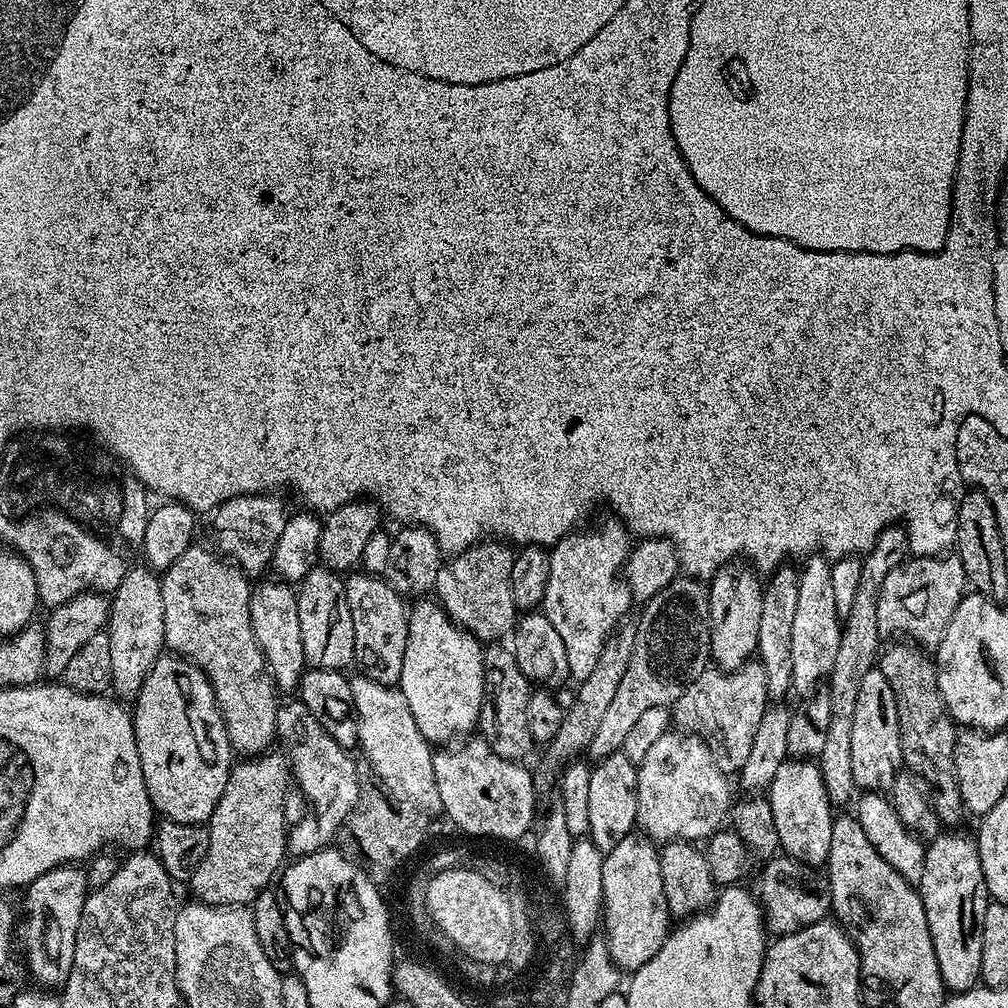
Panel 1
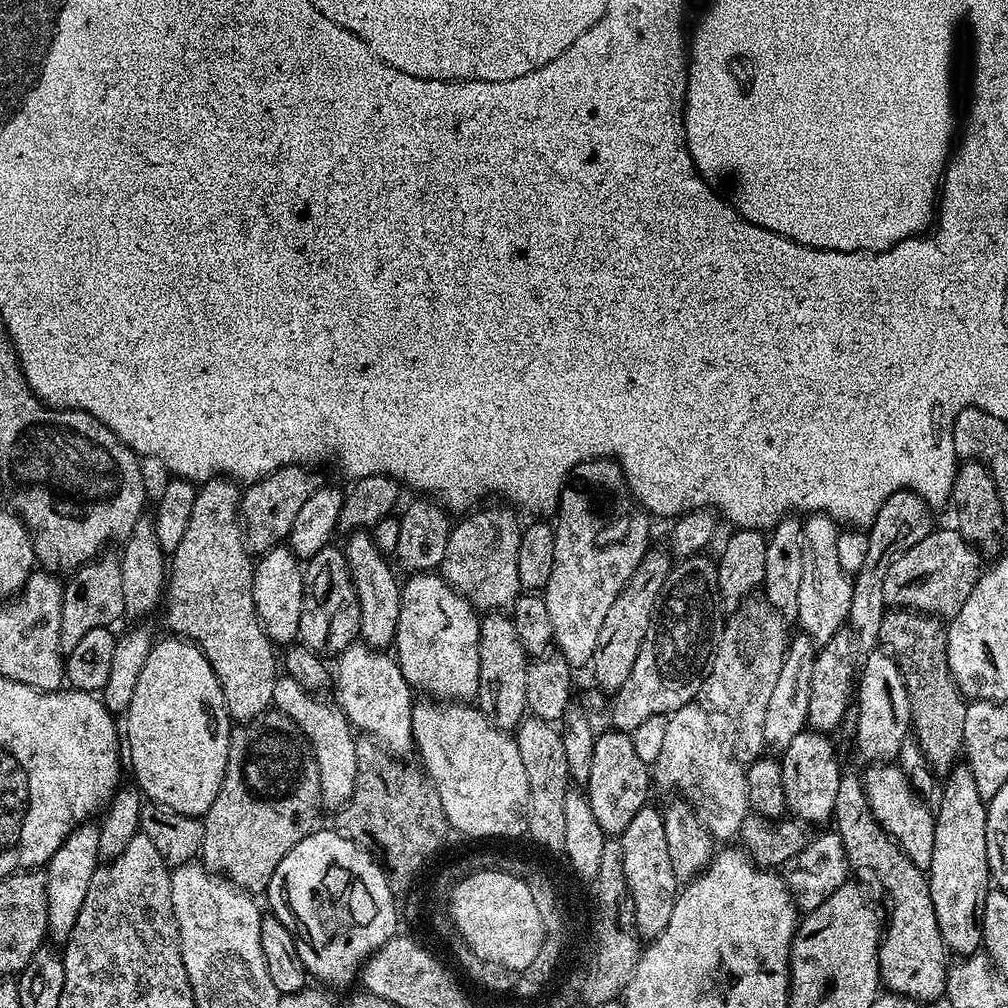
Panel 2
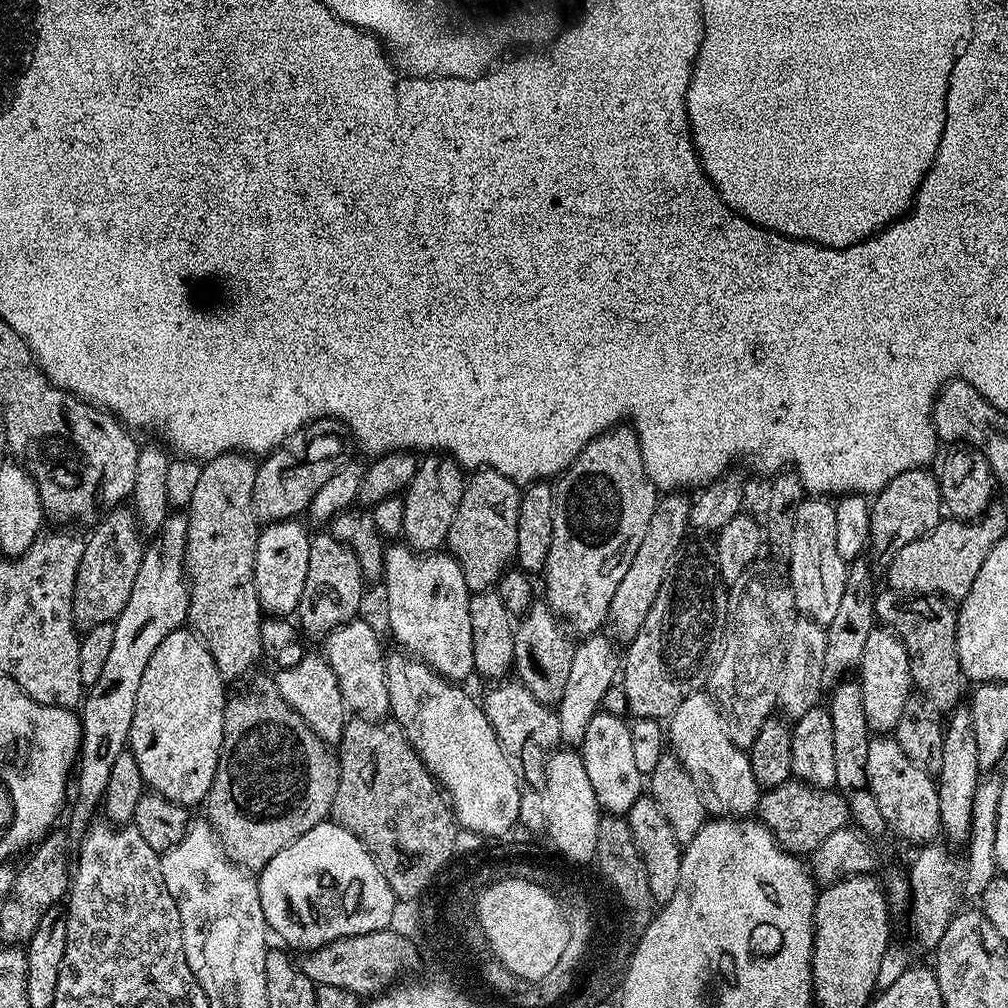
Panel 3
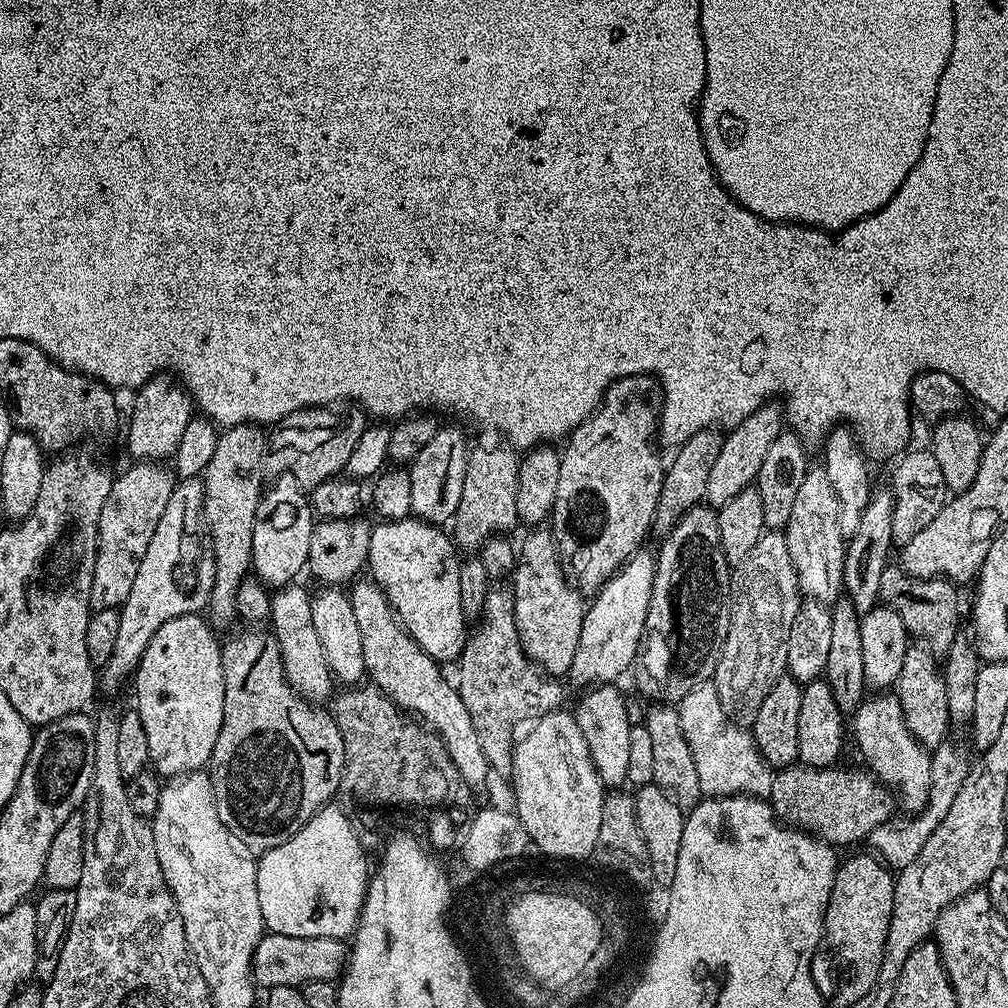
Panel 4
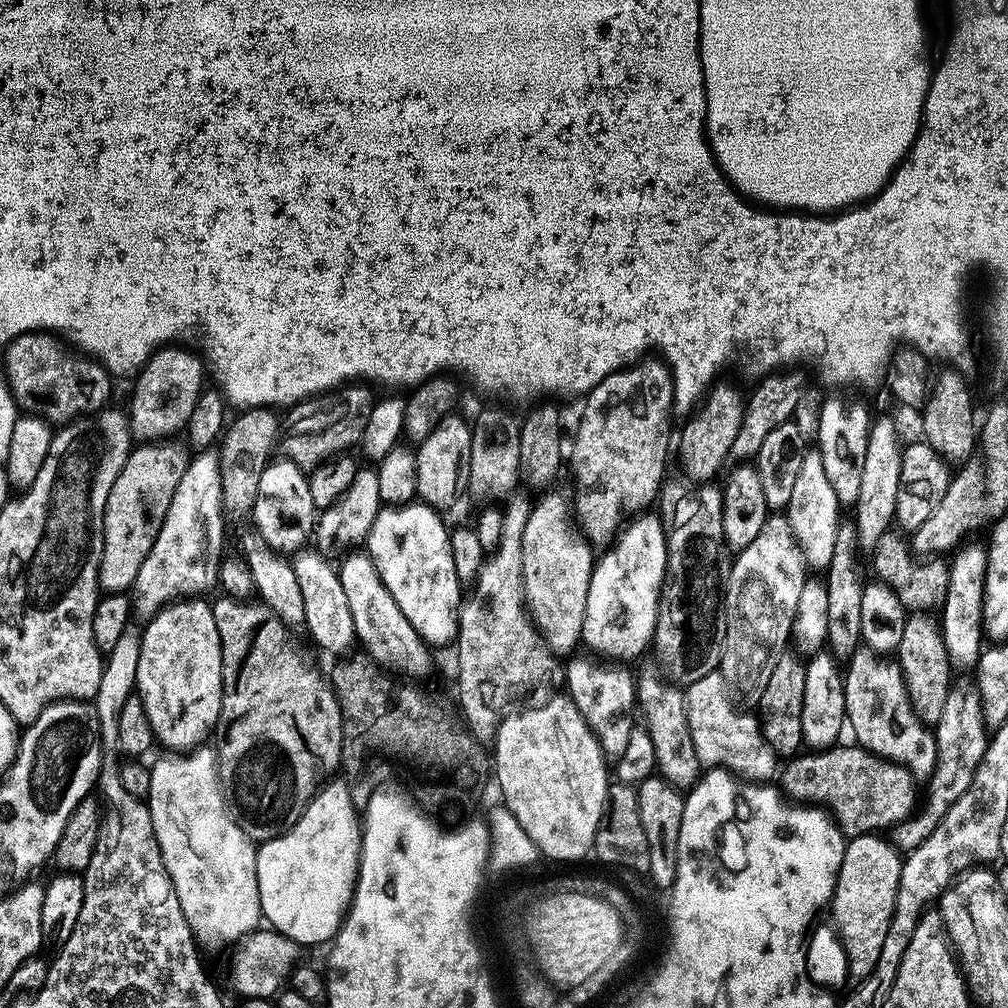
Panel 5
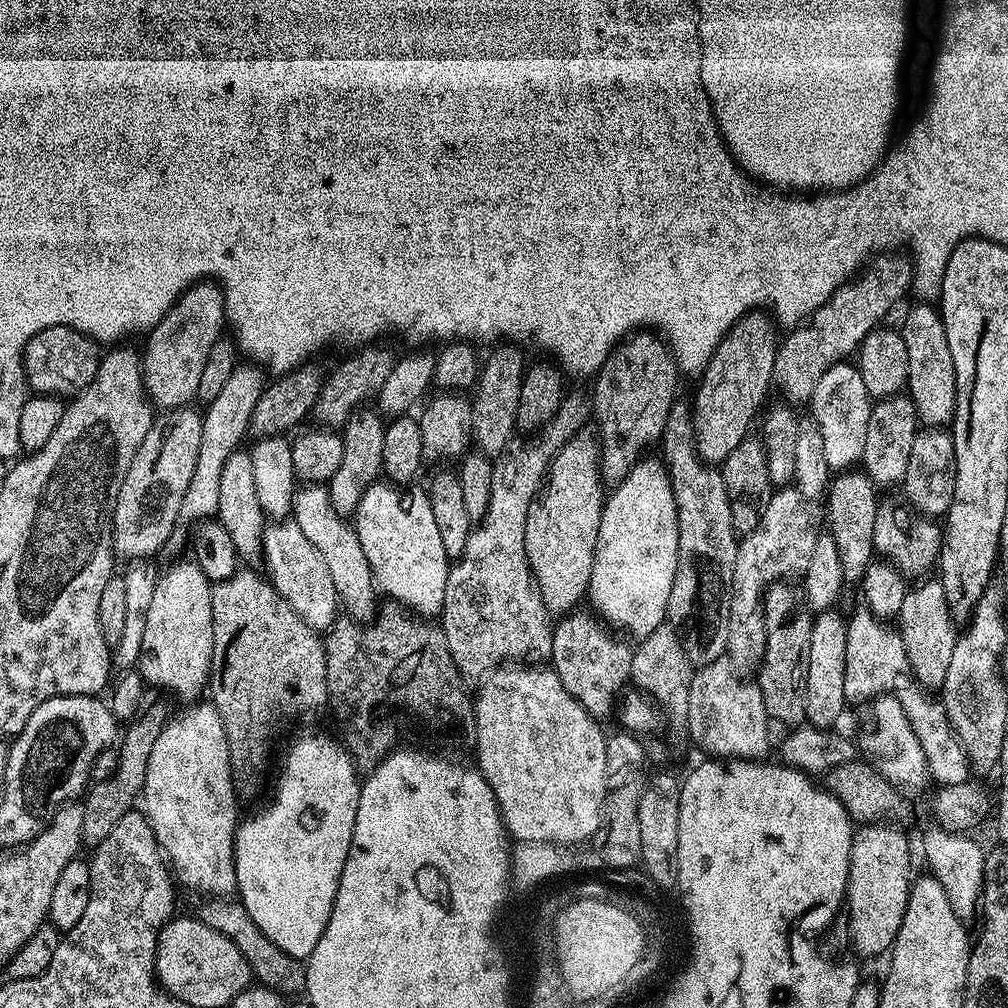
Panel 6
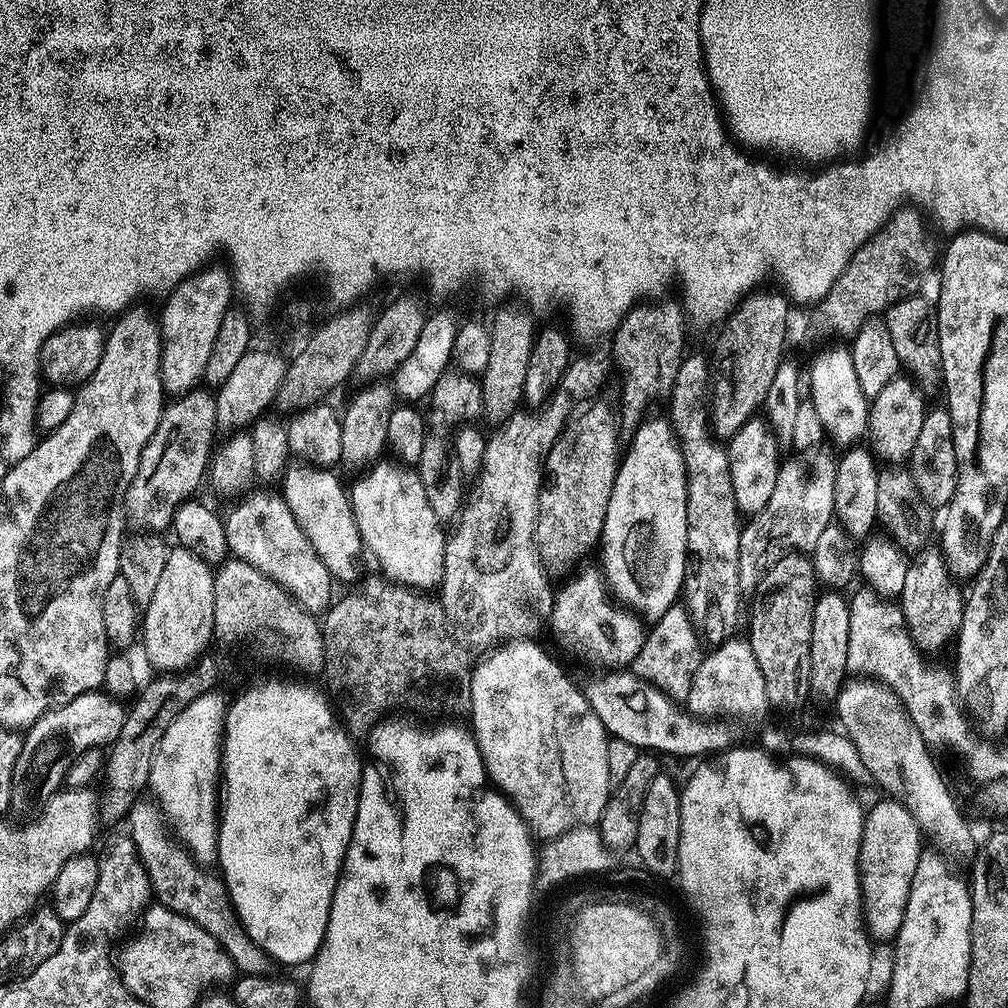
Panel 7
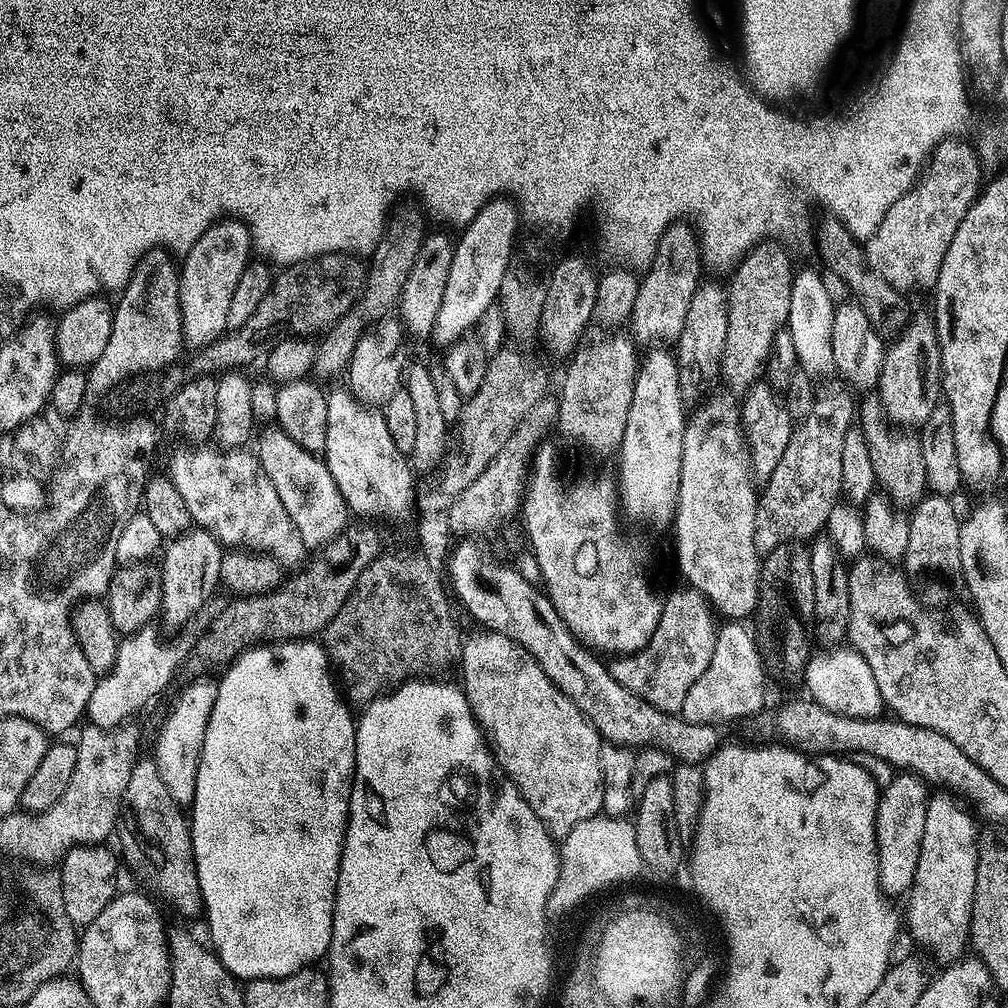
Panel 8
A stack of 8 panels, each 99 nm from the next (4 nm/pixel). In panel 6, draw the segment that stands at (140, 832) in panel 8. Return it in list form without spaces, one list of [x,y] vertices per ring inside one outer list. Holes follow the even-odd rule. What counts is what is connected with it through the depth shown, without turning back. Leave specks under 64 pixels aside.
[[[208,898],[203,902],[205,904],[198,912],[199,920],[206,926],[218,930],[218,934],[226,934],[226,938],[230,938],[230,942],[234,942],[234,946],[238,946],[238,950],[242,950],[242,954],[250,962],[253,975],[259,983],[285,994],[304,992],[306,982],[304,964],[283,952],[278,946],[274,946],[274,942],[270,942],[266,938],[266,934],[262,934],[262,930],[258,930],[258,926],[254,926],[254,918],[248,916],[248,911],[245,910],[243,904],[232,898]]]

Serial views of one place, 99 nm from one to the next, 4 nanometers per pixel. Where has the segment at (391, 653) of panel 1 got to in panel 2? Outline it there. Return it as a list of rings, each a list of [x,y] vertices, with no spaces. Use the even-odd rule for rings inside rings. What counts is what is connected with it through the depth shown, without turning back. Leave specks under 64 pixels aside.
[[[349,531],[344,538],[342,551],[352,575],[360,607],[359,639],[369,648],[391,649],[398,630],[398,610],[400,609],[400,589],[402,587],[401,581],[399,579],[396,581],[397,569],[391,563],[388,565],[384,561],[387,560],[385,553],[380,552],[378,546],[374,546],[371,531]]]

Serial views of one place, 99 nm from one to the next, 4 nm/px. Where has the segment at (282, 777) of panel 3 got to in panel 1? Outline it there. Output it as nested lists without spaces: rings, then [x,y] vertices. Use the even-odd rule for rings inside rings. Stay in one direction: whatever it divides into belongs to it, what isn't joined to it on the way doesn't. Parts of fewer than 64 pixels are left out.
[[[269,750],[233,763],[226,790],[206,822],[209,848],[190,879],[193,897],[199,903],[250,906],[275,876],[277,879],[288,852],[290,820],[284,817],[284,807],[288,804],[288,784],[290,788],[293,783],[287,755],[277,752]]]

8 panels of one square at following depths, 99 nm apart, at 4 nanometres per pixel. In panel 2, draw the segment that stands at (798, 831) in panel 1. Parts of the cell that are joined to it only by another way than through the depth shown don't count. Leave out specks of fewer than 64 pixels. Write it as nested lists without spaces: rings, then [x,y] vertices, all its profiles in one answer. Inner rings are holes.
[[[805,730],[786,746],[779,757],[782,766],[782,786],[785,790],[787,811],[805,825],[827,825],[834,810],[834,794],[838,794],[838,782],[842,775],[836,748],[823,732]]]

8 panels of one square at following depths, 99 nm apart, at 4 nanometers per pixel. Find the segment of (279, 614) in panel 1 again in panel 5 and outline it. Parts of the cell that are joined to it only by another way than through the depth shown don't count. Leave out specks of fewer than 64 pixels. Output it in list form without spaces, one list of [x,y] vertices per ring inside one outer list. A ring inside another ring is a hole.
[[[273,458],[258,478],[258,494],[251,506],[254,530],[281,554],[292,554],[309,543],[318,519],[318,510],[310,498],[310,486],[305,469],[287,458]]]

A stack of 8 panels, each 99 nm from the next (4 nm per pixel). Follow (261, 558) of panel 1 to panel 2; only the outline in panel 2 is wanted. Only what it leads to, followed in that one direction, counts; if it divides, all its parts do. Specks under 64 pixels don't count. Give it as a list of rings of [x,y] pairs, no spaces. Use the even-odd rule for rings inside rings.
[[[291,464],[249,483],[243,489],[240,498],[240,519],[247,547],[253,553],[269,552],[271,548],[279,548],[287,541],[294,526],[294,518],[298,518],[298,510],[302,510],[306,498],[310,498],[310,494],[314,494],[318,486],[318,480],[308,472],[311,471],[307,467]]]

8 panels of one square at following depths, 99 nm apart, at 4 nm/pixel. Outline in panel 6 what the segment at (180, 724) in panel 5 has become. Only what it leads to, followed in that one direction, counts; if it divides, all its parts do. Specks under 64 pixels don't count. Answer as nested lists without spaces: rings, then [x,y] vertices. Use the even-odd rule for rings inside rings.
[[[176,564],[154,586],[154,599],[142,634],[138,671],[153,689],[192,702],[209,683],[213,650],[212,584],[199,564]]]

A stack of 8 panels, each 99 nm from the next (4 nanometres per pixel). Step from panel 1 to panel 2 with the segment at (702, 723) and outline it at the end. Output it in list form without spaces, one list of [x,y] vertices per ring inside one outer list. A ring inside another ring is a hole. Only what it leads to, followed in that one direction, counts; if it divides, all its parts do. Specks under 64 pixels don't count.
[[[745,598],[731,611],[718,632],[716,653],[704,677],[702,700],[713,713],[721,712],[736,723],[736,744],[741,748],[738,756],[745,765],[750,765],[760,759],[766,748],[762,734],[766,706],[782,671],[790,636],[786,634],[784,617],[763,598]]]

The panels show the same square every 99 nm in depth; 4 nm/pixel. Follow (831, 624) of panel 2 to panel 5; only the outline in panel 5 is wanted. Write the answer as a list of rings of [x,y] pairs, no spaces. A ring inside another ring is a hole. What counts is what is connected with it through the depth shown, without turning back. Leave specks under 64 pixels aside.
[[[819,450],[805,451],[798,479],[790,493],[786,515],[809,569],[827,569],[830,557],[834,555],[834,537],[838,534],[838,526],[842,519],[840,511],[842,505],[838,494],[834,494],[834,486],[830,486],[830,481],[826,479],[822,454]]]

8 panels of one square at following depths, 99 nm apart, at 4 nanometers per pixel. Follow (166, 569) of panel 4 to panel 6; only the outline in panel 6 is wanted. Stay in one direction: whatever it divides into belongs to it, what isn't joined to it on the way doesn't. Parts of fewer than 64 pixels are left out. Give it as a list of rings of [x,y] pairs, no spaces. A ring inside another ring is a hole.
[[[255,362],[247,363],[237,363],[234,374],[230,374],[221,392],[203,409],[202,446],[198,446],[198,463],[194,466],[190,487],[186,489],[186,498],[182,498],[181,521],[204,522],[218,513],[218,485],[226,458],[230,458],[230,454],[241,447],[240,439],[249,435],[254,406],[258,406],[266,387],[265,369]]]

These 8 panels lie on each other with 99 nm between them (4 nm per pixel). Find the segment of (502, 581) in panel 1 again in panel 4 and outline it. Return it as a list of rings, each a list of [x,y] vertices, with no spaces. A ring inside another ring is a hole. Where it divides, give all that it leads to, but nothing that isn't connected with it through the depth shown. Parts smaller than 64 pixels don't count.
[[[491,430],[477,444],[471,445],[466,466],[466,482],[462,485],[462,502],[458,502],[458,510],[450,524],[451,535],[461,549],[479,550],[494,534],[508,534],[512,527],[517,527],[517,463],[517,453]]]

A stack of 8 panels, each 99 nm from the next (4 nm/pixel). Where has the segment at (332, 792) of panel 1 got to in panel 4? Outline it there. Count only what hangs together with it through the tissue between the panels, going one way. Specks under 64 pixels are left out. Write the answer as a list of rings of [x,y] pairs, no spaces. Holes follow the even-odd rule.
[[[293,582],[286,588],[273,591],[272,615],[270,628],[276,637],[284,673],[290,686],[297,694],[313,705],[323,705],[323,700],[331,701],[334,696],[332,684],[334,677],[332,668],[328,665],[326,650],[322,648],[322,641],[318,638],[318,630],[314,630],[314,614],[312,613],[312,596],[304,588],[299,588],[299,583]]]

